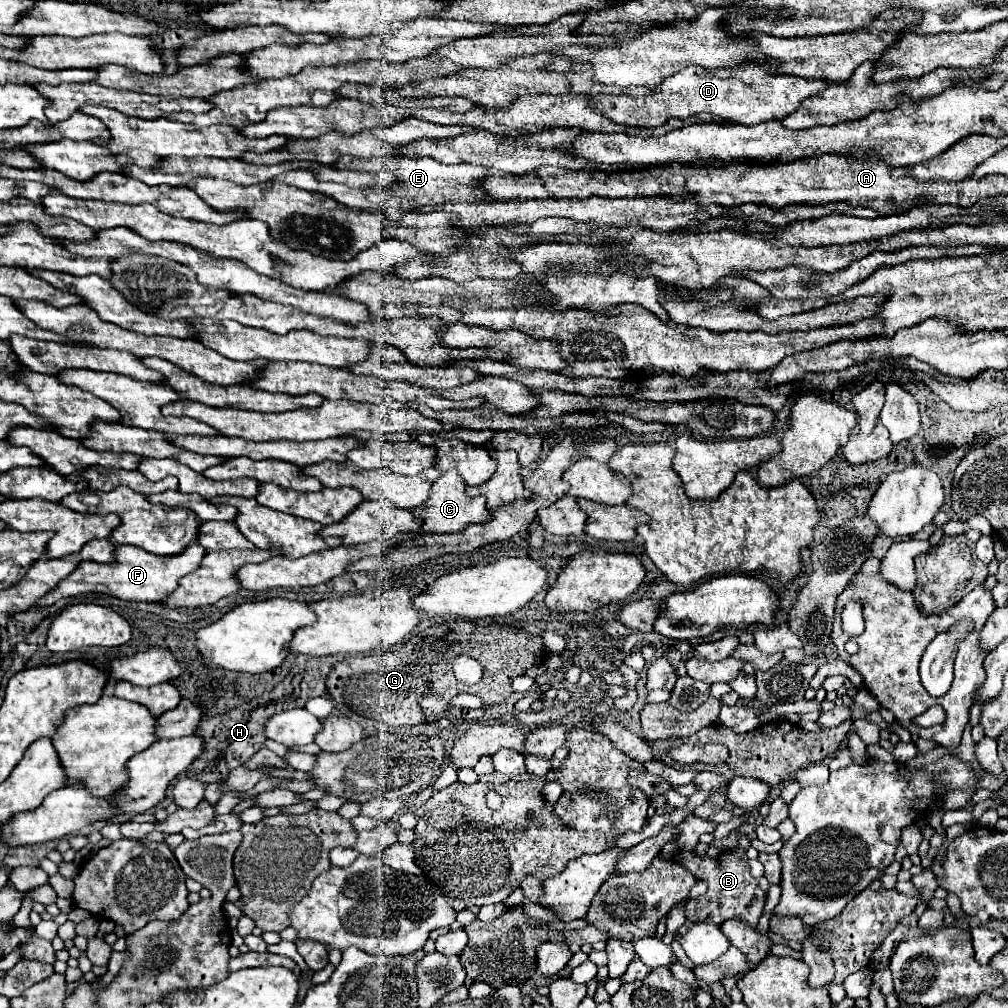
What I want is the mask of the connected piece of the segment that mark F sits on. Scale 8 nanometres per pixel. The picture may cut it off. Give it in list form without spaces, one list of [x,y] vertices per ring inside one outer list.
[[[194,542],[186,546],[180,554],[174,556],[158,556],[150,554],[138,546],[116,546],[116,562],[114,564],[96,564],[96,562],[82,562],[78,570],[74,570],[68,578],[64,578],[56,590],[46,594],[40,606],[50,606],[60,598],[86,594],[86,592],[102,592],[110,594],[122,600],[134,600],[134,602],[162,602],[166,600],[176,588],[182,576],[198,570],[206,550]]]

